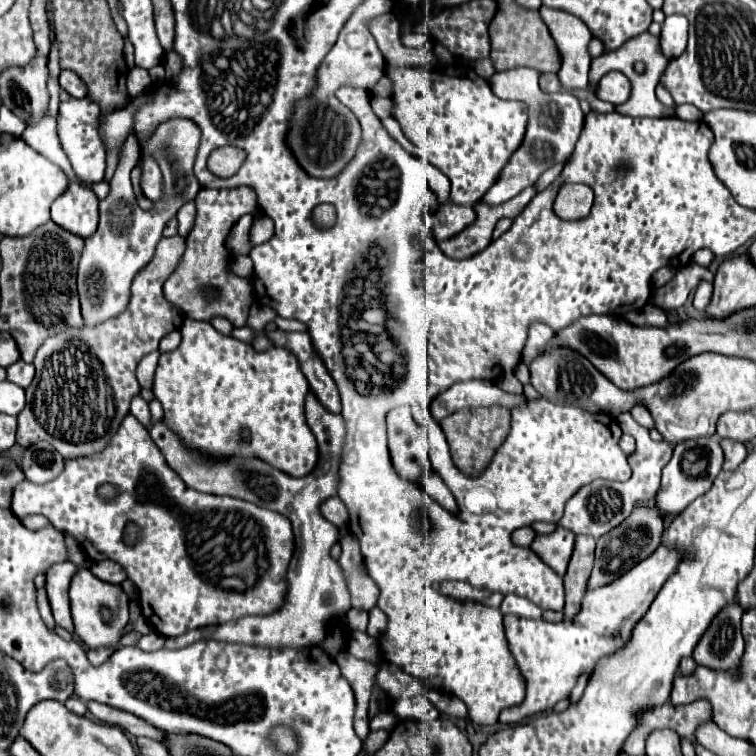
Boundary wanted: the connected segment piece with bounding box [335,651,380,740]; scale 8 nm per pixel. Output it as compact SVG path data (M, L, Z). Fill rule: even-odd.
M341 651L337 658L338 664L344 678L350 682L354 696L356 696L356 716L354 716L354 730L360 740L364 740L370 732L368 728L368 704L372 690L376 686L376 672L380 664L370 663L353 657L347 651Z

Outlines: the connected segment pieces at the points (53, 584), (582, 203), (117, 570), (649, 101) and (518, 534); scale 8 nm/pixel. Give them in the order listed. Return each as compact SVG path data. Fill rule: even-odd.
M60 562L60 564L52 564L46 572L46 592L48 592L54 620L58 626L66 628L68 632L74 630L72 616L70 616L70 604L68 604L68 586L76 570L78 568L72 562Z
M562 184L552 210L562 220L578 220L590 214L592 200L594 200L594 192L590 186Z
M102 560L102 562L96 562L90 566L90 570L100 578L100 580L106 580L110 584L122 584L126 580L126 572L120 564L114 564L110 560Z
M644 32L642 36L634 36L630 38L626 44L622 44L622 48L610 52L610 54L602 54L598 58L592 60L592 66L590 66L588 74L589 85L594 85L599 82L600 78L610 72L610 70L618 70L622 72L624 76L627 76L632 84L632 94L628 101L624 104L616 106L616 111L622 116L632 116L632 118L644 118L644 116L650 116L650 118L668 118L668 116L674 116L674 106L664 106L654 90L660 82L660 76L664 74L666 66L668 66L668 58L664 54L660 54L658 50L658 36L652 36L648 32Z
M526 526L526 528L518 528L518 530L512 534L512 540L514 540L514 544L518 544L518 546L530 546L532 540L534 540L534 536L536 536L536 532Z

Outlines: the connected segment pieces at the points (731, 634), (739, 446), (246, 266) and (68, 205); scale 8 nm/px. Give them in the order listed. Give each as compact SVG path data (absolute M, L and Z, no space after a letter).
M738 602L722 608L710 628L700 638L698 646L692 652L692 658L708 668L738 668L738 660L742 656L744 640L740 634L740 618L744 610Z
M722 438L720 444L722 444L722 450L724 450L724 466L722 466L722 470L734 470L734 468L738 468L742 464L742 460L748 456L746 446L742 442Z
M236 256L230 262L230 272L236 276L252 276L252 260L250 256Z
M74 180L52 204L52 220L82 238L92 236L98 226L98 198L86 184Z

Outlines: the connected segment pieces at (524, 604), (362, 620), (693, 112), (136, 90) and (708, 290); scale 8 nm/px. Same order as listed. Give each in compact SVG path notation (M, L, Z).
M506 594L506 598L504 598L500 610L502 610L504 614L510 612L510 614L516 614L516 616L534 618L534 620L542 618L542 610L540 610L536 604L532 604L530 600L518 596L518 594Z
M350 610L348 612L348 626L352 630L360 630L360 632L366 632L366 624L368 624L368 614L362 612L362 610Z
M684 104L684 106L676 106L676 116L680 120L702 120L702 112L698 112L698 108L690 106L690 104Z
M132 68L130 72L128 72L128 92L130 92L130 96L132 98L136 98L136 96L140 96L140 94L144 94L146 90L148 90L148 86L152 84L152 80L150 80L150 74L148 74L148 70L142 70L142 68Z
M702 280L694 292L694 308L702 312L702 308L706 308L706 302L710 300L712 296L712 282L706 282Z

